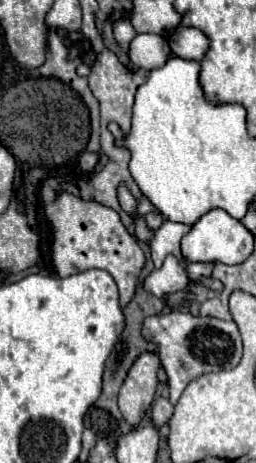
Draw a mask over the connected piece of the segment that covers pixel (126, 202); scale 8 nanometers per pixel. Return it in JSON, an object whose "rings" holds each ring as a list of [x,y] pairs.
{"rings":[[[123,184],[118,188],[118,199],[121,205],[121,208],[132,216],[133,219],[137,218],[136,214],[136,200],[131,195],[129,190]]]}

